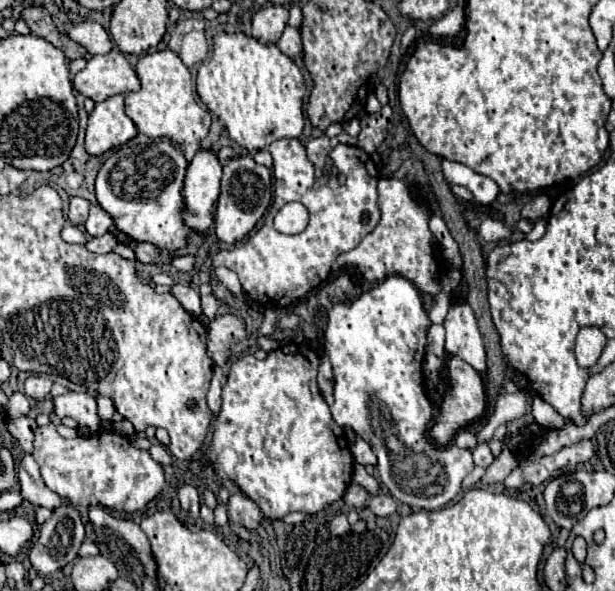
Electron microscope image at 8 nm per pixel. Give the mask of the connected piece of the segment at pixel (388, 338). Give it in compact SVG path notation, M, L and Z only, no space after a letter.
M391 275L377 287L361 293L351 303L337 303L329 311L329 321L324 331L324 351L333 365L335 403L331 405L333 419L339 427L353 429L375 451L379 463L379 479L389 493L411 507L441 509L455 499L461 491L461 481L473 471L471 451L459 447L435 447L425 435L433 423L435 409L423 389L421 363L425 357L427 329L431 325L429 313L423 307L419 289L401 275Z

